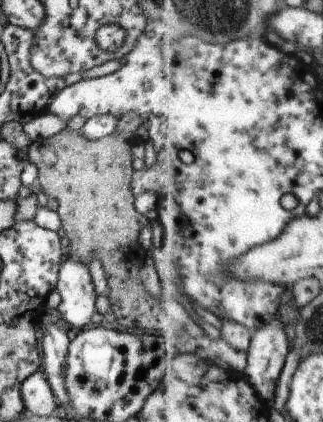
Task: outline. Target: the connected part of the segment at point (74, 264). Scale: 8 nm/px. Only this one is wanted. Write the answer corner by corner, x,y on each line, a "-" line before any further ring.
67,254
63,256
54,289
60,295
60,303
55,307
60,318
80,330
91,325
96,295
86,265

